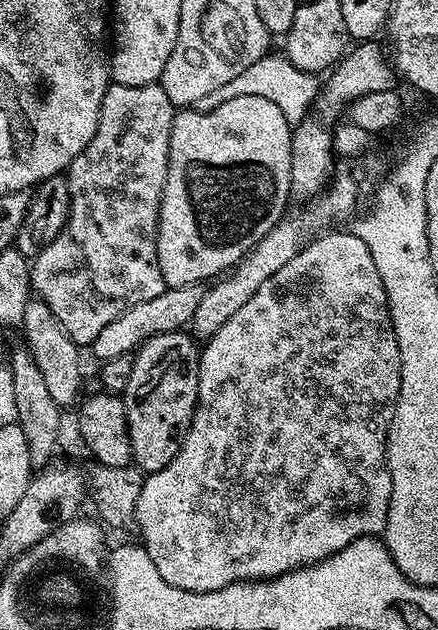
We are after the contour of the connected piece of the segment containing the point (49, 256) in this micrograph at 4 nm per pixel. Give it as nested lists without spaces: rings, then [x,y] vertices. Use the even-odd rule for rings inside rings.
[[[108,85],[103,103],[99,109],[99,123],[93,140],[83,149],[77,157],[71,161],[65,171],[67,187],[71,193],[71,211],[67,222],[61,228],[59,235],[44,246],[38,254],[34,255],[31,262],[31,289],[37,295],[38,301],[43,302],[53,312],[53,316],[59,322],[59,327],[75,341],[80,348],[90,347],[97,340],[101,328],[112,320],[117,320],[121,312],[133,308],[133,304],[141,304],[141,300],[153,300],[153,296],[161,296],[161,292],[168,289],[165,280],[161,276],[161,264],[157,260],[157,228],[159,227],[159,205],[167,179],[167,161],[169,160],[169,136],[171,125],[175,119],[177,110],[171,105],[169,96],[163,90],[162,85],[153,86],[116,86]]]

